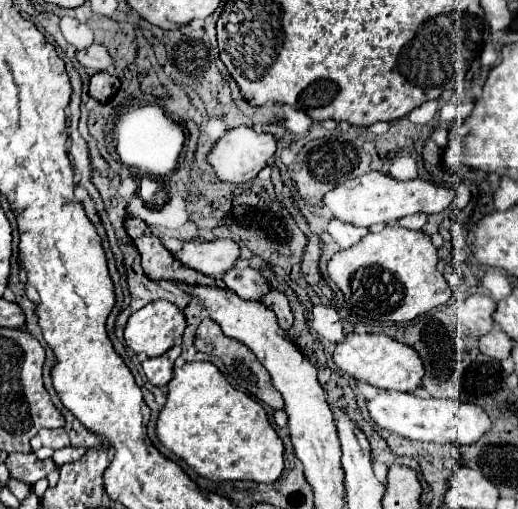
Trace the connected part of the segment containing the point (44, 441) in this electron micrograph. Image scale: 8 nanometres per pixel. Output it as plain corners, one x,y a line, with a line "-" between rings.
42,429
36,437
32,437
32,449
40,449
40,447
62,449
68,445
70,445
70,439
64,429

